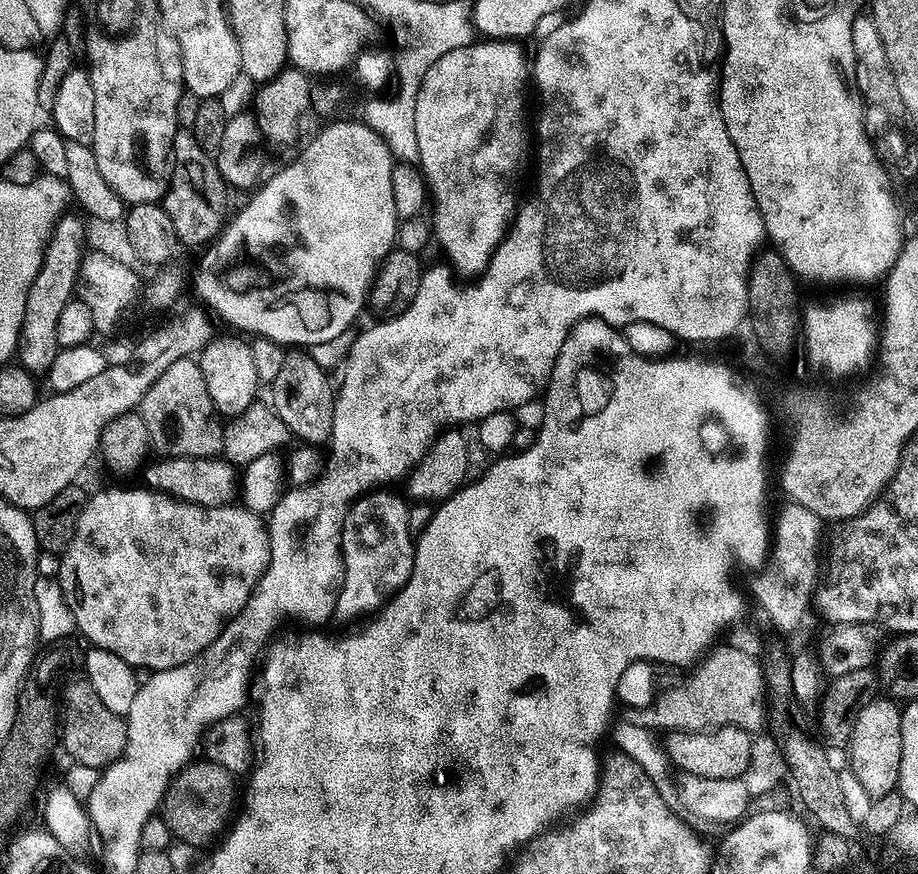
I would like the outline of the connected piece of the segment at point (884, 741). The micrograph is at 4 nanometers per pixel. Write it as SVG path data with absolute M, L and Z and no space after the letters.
M873 698L858 714L852 739L846 745L850 770L873 798L897 791L902 766L902 708L891 698Z

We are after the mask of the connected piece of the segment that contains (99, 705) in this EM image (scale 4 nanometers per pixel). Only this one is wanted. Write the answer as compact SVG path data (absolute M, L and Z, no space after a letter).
M79 679L62 692L62 748L64 744L75 763L103 770L123 755L128 744L128 725L125 717L114 714L102 703L87 679Z

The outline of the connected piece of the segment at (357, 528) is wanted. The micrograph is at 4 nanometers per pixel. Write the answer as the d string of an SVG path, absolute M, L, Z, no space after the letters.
M373 490L367 496L360 497L346 514L340 543L340 552L344 555L344 578L340 585L334 613L337 621L339 619L356 620L359 616L367 617L375 613L383 608L385 603L391 600L397 590L410 578L416 549L414 534L408 528L409 505L404 504L405 497L401 496L395 496L392 490Z

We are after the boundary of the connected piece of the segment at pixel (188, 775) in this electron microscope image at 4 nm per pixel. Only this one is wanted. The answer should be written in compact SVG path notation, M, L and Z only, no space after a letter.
M203 758L189 763L177 776L173 776L162 801L162 815L166 826L170 826L173 837L179 843L181 840L192 848L207 849L215 845L229 827L238 808L236 780L237 777L233 773Z

